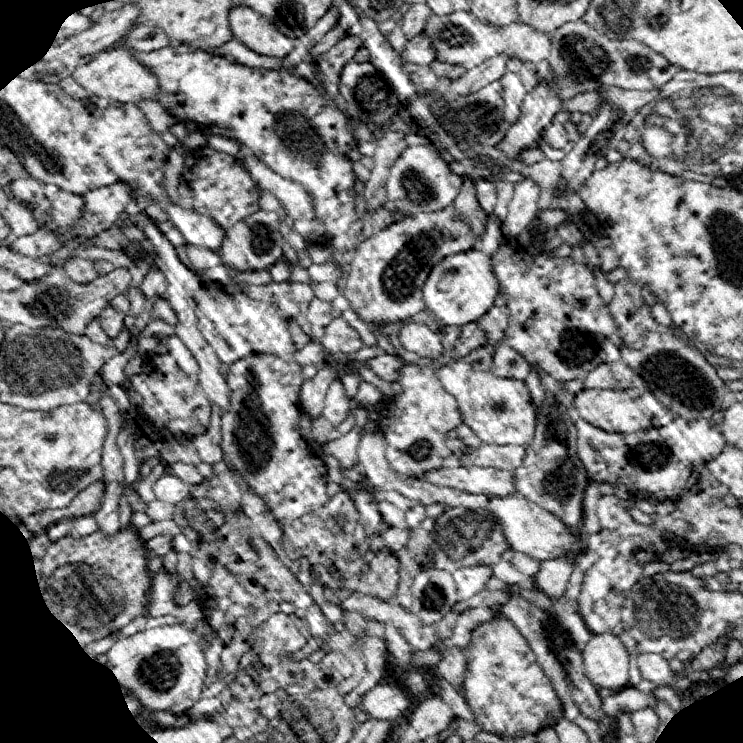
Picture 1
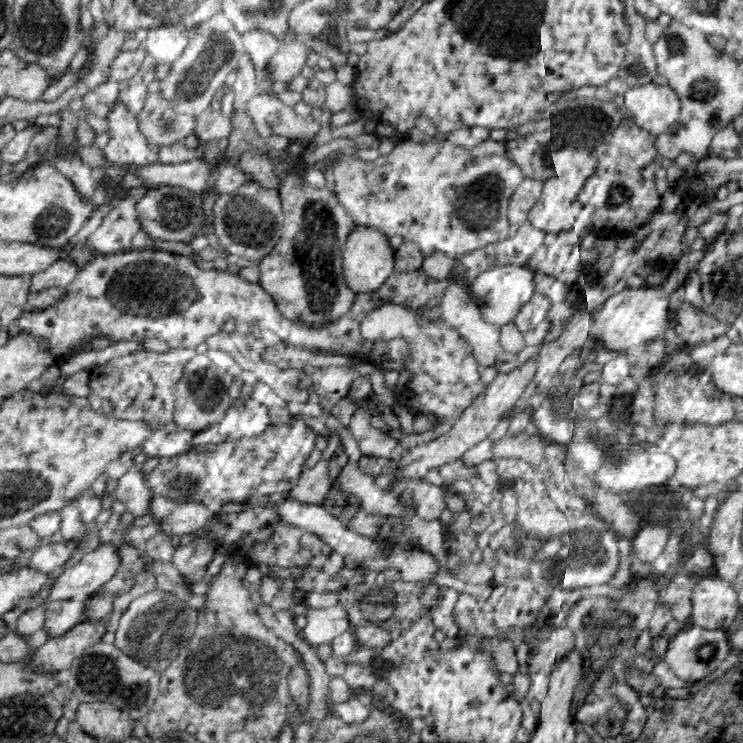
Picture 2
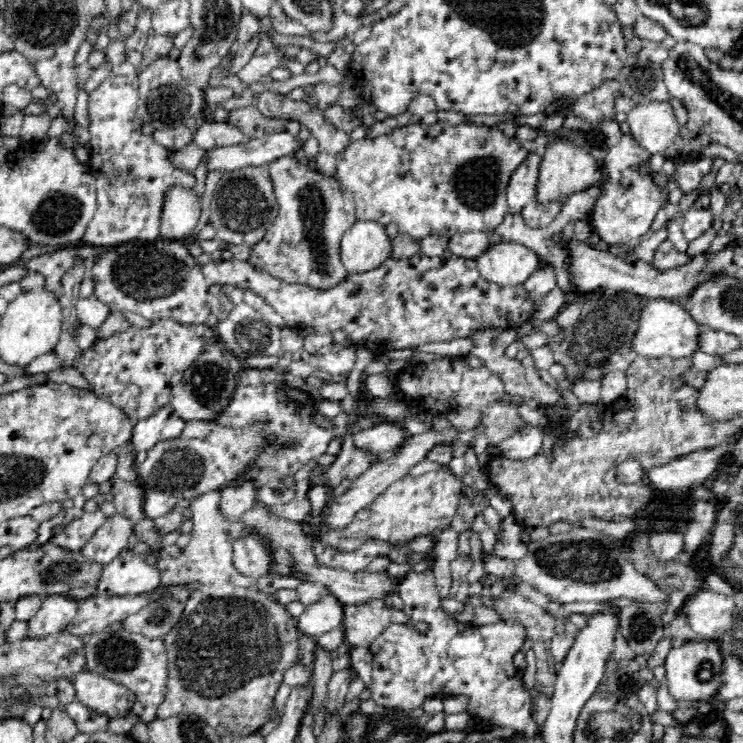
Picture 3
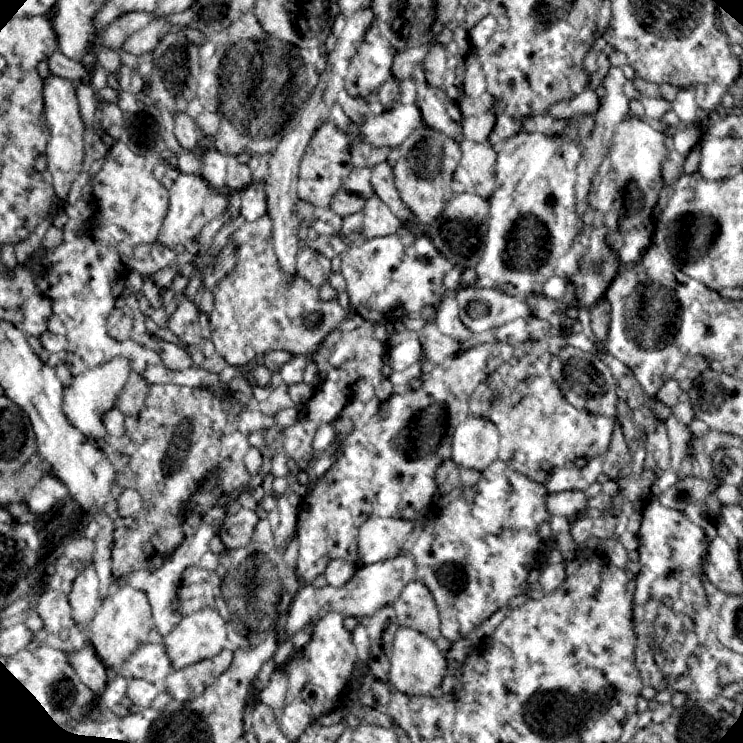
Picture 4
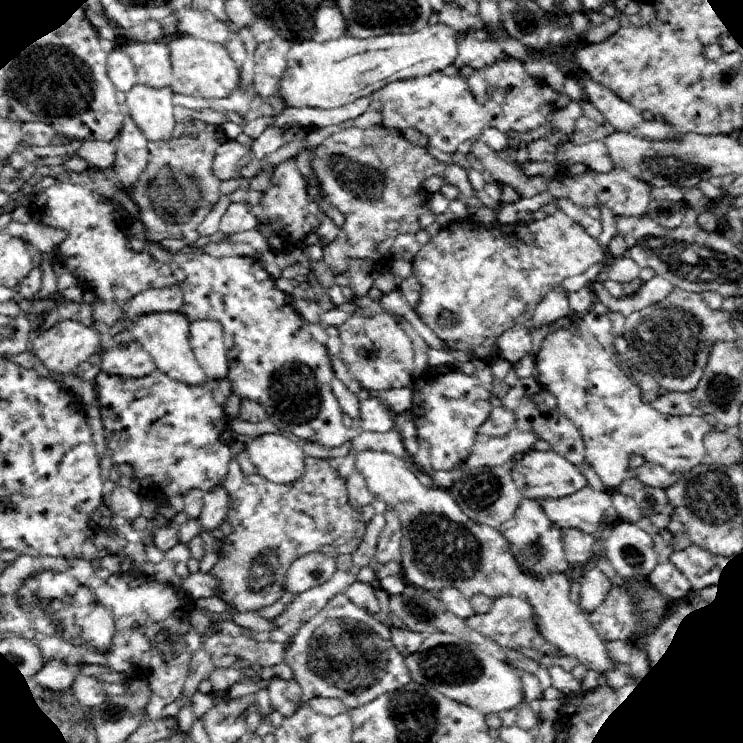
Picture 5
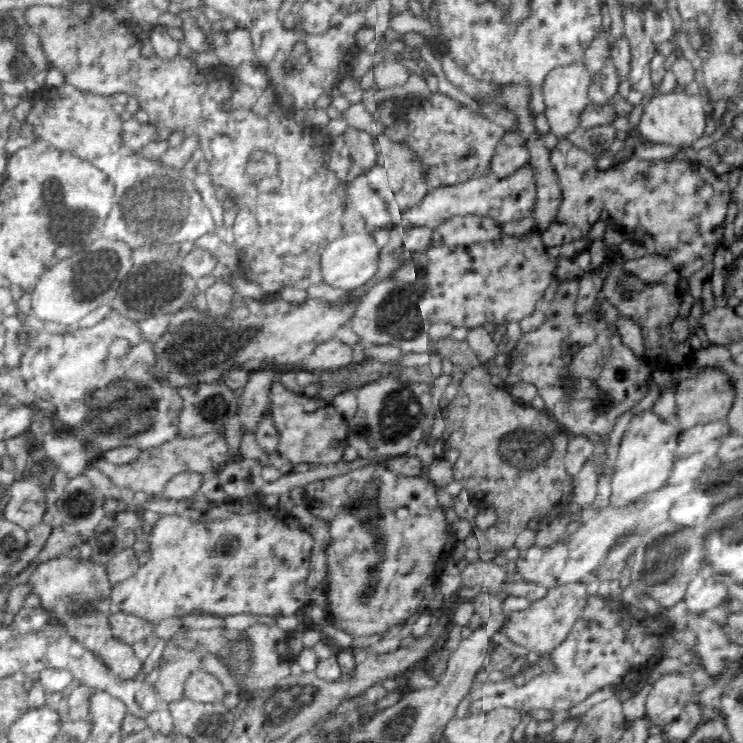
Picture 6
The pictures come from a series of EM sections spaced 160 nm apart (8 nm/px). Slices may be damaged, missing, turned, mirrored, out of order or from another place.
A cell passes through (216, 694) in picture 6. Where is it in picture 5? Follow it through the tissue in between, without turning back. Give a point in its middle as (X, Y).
(724, 387)

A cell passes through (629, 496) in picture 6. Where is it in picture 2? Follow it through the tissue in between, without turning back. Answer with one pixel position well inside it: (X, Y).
(551, 732)

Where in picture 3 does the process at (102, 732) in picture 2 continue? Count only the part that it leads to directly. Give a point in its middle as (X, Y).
(94, 692)

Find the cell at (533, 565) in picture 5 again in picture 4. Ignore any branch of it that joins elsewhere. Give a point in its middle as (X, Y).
(475, 172)

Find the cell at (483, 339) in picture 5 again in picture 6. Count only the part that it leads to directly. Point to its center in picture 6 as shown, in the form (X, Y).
(389, 542)

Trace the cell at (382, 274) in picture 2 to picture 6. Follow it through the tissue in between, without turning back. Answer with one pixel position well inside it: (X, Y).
(350, 262)

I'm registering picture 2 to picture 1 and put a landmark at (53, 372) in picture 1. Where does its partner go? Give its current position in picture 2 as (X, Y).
(170, 631)

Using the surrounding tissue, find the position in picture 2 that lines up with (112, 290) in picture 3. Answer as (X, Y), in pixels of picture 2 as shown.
(112, 303)

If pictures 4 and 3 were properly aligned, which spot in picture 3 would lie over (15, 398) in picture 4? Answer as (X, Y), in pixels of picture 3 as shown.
(623, 626)

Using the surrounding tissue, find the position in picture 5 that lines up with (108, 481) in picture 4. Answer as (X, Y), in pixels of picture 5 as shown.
(335, 88)

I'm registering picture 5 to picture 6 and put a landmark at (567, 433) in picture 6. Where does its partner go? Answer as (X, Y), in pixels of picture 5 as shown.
(324, 165)

